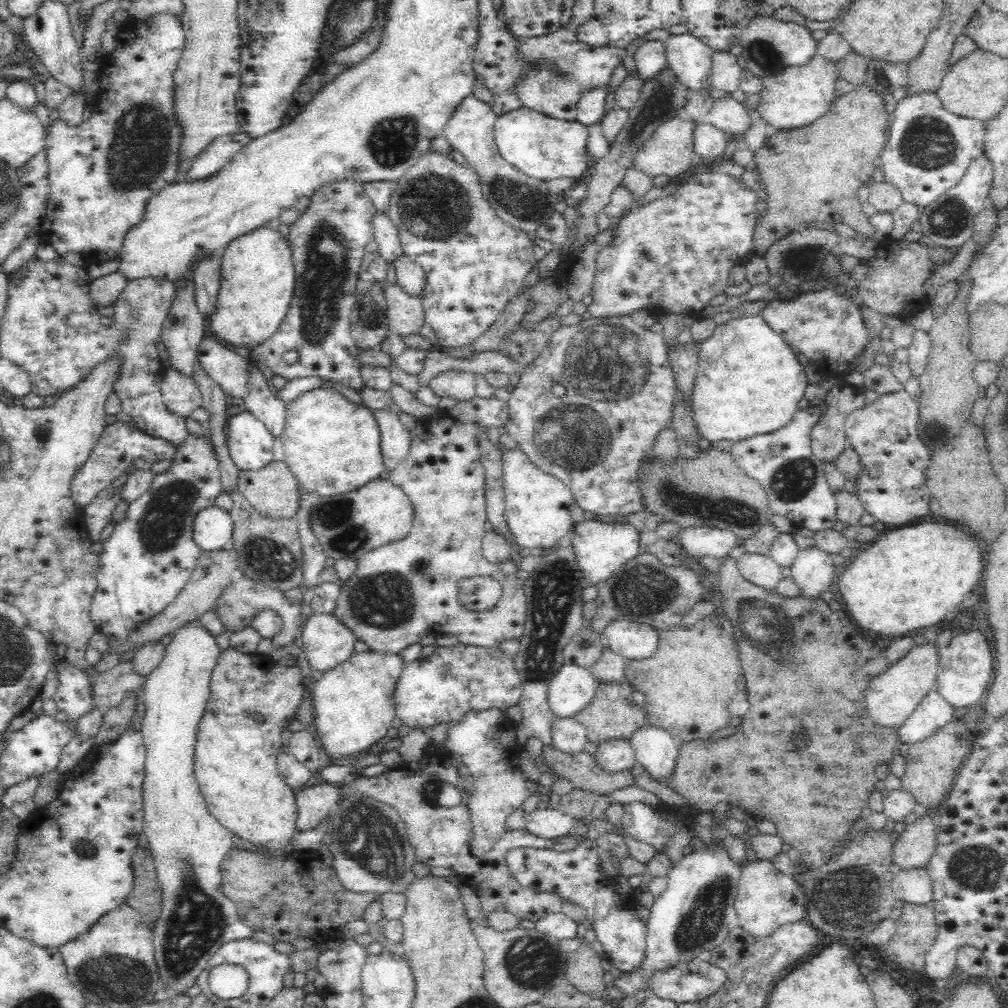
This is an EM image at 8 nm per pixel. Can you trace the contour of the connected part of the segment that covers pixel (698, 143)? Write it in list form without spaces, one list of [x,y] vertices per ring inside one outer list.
[[[698,122],[694,128],[694,153],[701,158],[698,167],[711,166],[726,148],[728,137],[710,123]]]

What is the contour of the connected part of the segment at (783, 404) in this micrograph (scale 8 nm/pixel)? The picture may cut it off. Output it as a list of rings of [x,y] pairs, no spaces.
[[[760,315],[738,317],[719,324],[708,340],[699,343],[699,347],[699,367],[691,411],[698,432],[706,440],[732,440],[735,443],[751,436],[774,432],[792,420],[808,385],[805,367],[782,336],[774,332]]]

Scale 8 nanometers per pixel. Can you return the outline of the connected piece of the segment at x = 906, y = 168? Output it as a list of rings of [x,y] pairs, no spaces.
[[[937,92],[906,94],[894,110],[890,134],[878,158],[885,181],[893,184],[902,198],[916,207],[932,205],[938,196],[954,188],[970,163],[984,152],[984,124],[956,116],[942,108]]]

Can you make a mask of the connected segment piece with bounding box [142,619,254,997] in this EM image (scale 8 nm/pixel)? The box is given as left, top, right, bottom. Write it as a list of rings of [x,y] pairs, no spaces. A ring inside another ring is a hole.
[[[198,619],[190,620],[186,622],[181,628],[178,628],[173,632],[172,640],[164,648],[163,658],[160,664],[152,670],[147,676],[145,682],[145,690],[142,696],[143,703],[146,705],[145,717],[143,718],[143,741],[146,751],[145,762],[145,777],[143,782],[143,819],[144,819],[144,832],[143,843],[151,851],[153,858],[155,859],[155,869],[157,872],[157,880],[160,883],[162,892],[161,912],[158,914],[158,922],[152,926],[154,932],[154,950],[155,962],[158,967],[158,976],[160,977],[161,988],[168,988],[169,996],[184,995],[184,992],[188,988],[192,988],[194,984],[197,984],[197,978],[200,976],[206,968],[207,962],[212,958],[212,955],[219,950],[220,946],[225,945],[227,942],[243,941],[244,939],[250,939],[254,933],[253,928],[246,926],[240,917],[237,915],[237,908],[234,902],[230,900],[222,890],[222,871],[221,864],[224,858],[230,850],[232,850],[232,838],[233,834],[230,833],[212,816],[212,813],[208,810],[206,801],[203,794],[199,789],[194,769],[194,744],[196,744],[196,732],[198,732],[198,724],[204,714],[206,704],[208,703],[211,691],[209,690],[211,682],[211,674],[219,659],[220,653],[223,651],[218,647],[218,643],[214,639],[214,635],[210,634],[206,628],[200,626]]]

